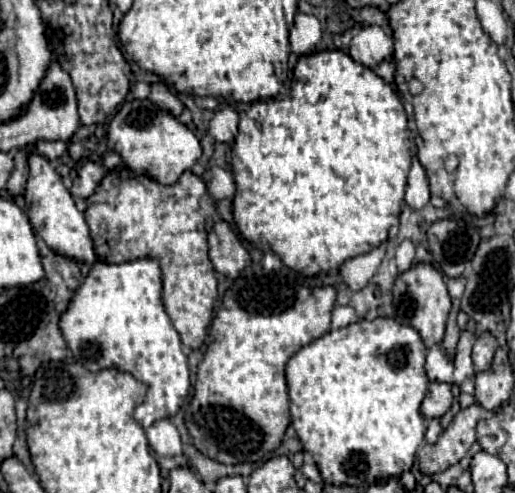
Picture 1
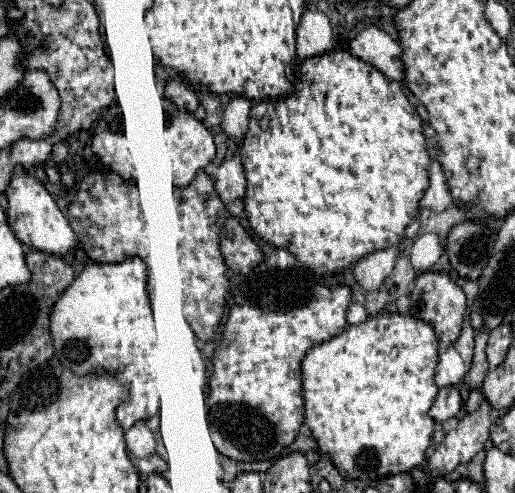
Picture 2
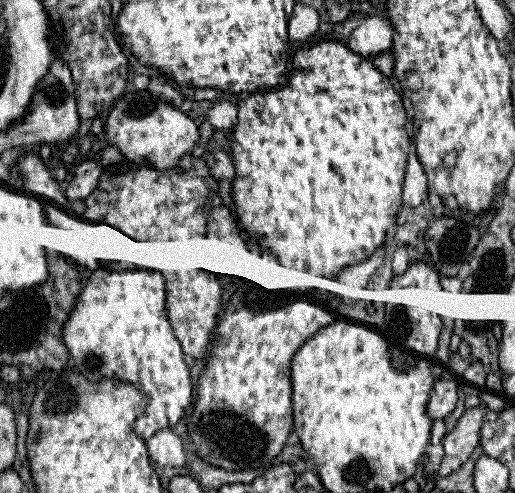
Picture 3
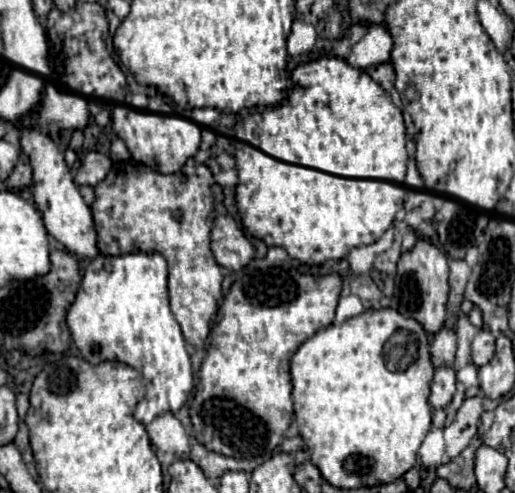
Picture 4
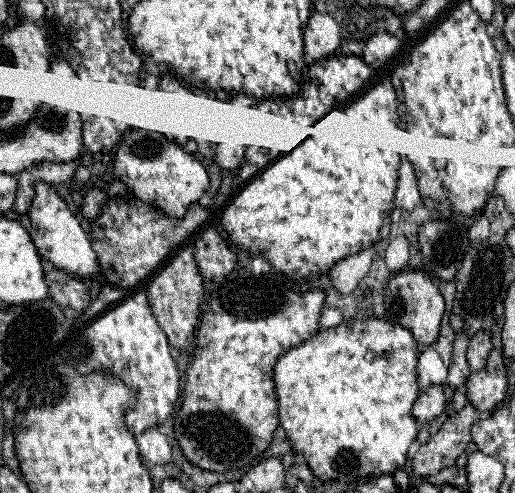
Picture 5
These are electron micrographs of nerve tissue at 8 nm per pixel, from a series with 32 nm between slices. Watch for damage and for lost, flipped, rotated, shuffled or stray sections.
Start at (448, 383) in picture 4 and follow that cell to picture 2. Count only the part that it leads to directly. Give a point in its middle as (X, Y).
(446, 406)

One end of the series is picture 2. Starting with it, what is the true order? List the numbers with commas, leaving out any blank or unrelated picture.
2, 5, 1, 3, 4

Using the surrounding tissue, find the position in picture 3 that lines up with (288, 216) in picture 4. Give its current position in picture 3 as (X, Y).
(284, 218)

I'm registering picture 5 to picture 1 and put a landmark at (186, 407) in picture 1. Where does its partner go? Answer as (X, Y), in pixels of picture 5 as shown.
(177, 415)

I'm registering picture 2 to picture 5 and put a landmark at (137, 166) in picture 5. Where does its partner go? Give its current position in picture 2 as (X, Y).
(115, 141)

